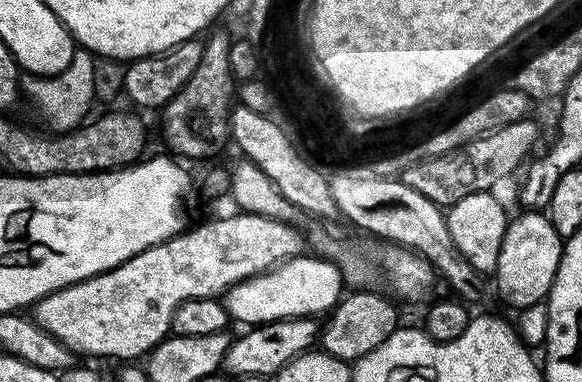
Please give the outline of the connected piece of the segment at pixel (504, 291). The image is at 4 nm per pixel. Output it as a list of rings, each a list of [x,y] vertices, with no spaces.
[[[527,209],[507,224],[505,241],[501,245],[501,257],[493,272],[499,295],[512,309],[528,307],[546,300],[553,281],[557,277],[559,262],[563,256],[564,236],[553,229],[546,214],[535,209]]]

